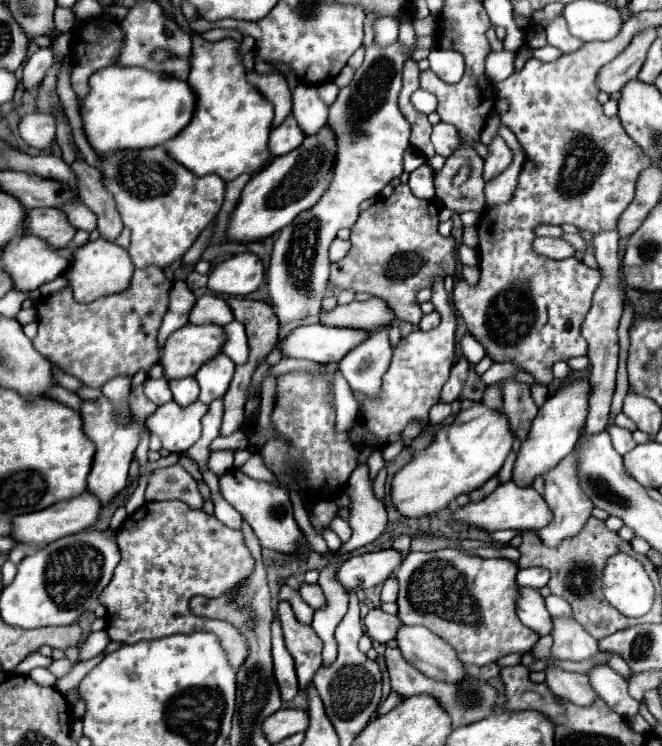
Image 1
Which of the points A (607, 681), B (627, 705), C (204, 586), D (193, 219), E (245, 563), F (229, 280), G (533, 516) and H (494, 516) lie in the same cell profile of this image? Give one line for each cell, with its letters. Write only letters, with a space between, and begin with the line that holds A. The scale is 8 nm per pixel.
A B
C E
D
F
G H

